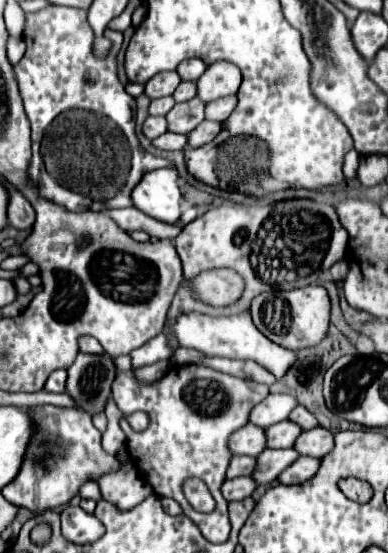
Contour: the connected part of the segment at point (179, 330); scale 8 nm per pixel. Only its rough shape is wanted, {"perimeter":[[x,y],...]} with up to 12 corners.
{"perimeter":[[251,314],[173,320],[179,346],[245,358],[281,378],[297,360],[269,342]]}

